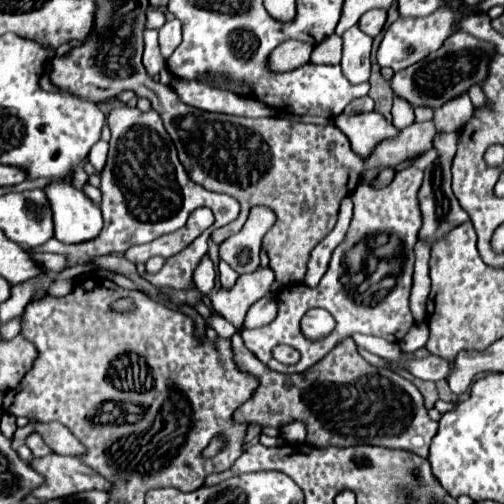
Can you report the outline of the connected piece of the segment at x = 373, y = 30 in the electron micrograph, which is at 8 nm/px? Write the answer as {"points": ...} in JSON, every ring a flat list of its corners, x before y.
{"points":[[371,10,359,18,359,28,365,34,369,34,371,38,375,38,383,30,383,24,386,23,386,20,387,12,385,10]]}

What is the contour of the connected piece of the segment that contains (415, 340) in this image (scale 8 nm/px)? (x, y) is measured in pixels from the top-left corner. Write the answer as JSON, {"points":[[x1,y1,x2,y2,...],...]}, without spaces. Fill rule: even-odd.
{"points":[[415,324,407,336,401,340,401,350,403,352,415,352,419,348,423,348,427,342,427,324]]}

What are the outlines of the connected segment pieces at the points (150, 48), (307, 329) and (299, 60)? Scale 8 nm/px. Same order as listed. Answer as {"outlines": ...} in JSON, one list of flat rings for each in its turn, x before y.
{"outlines":[[[145,30,145,52,143,52,143,66,149,76,159,74,159,70,165,66,165,60,161,58,159,52,159,42,157,42,157,30]],[[307,310,305,316,301,318,301,332,309,340,319,340,325,338,333,332,335,328,335,318,327,310]],[[287,40,279,48,275,48,275,52,271,54,271,58,269,58,271,70,283,72,283,70,299,68,309,62,311,50,313,50,311,44,305,44,299,40]]]}

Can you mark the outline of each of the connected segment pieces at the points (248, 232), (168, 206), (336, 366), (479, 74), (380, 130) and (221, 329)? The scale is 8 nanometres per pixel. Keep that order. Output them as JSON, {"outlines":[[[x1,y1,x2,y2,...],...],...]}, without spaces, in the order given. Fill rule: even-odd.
{"outlines":[[[255,206,249,212,243,230,227,238,219,246,221,260,225,260,237,274,247,274,257,270,257,252,261,248,261,240,265,232,273,228,271,216,273,216,271,210,267,212,263,206]],[[127,106,113,108,107,116,107,124,111,130,109,140,109,156,105,168,101,172,101,210,105,218,105,226,97,238,81,242,81,244,63,244,57,238,47,240,41,246,31,248,31,254,41,252,57,252,69,256,69,266,85,264,95,256,103,254,123,254,127,248,135,244,147,244,167,232,175,232,177,228,185,226,189,214,199,208,207,206,215,214,215,222,209,230,205,230,197,240,193,241,179,254,165,260,163,267,156,274,145,274,143,278,157,288,171,286,171,288,189,288,193,284,193,270,199,264,201,256,208,252,208,240,213,230,233,222,239,216,239,202,227,194,211,192,195,184,187,170,183,168,177,148,163,128,161,118,155,110,139,112]],[[239,334,231,338,231,346,237,368,261,382,251,400,233,412,233,422,249,426,287,426,291,422,303,422,307,426,307,442,313,448,373,444,409,450,427,458,429,444,437,434,437,422,427,416,421,392,397,372,375,368,365,362,351,338,341,340,323,360,319,360,319,364,313,366,319,372,315,382,307,378,307,372,279,374,269,370,243,346]],[[467,32,451,34,437,52,431,52,425,60,409,66,403,72,395,72,391,80,391,88,397,96,405,98,413,106,441,106,447,100,469,90,471,84,479,84,487,78,487,62,493,56,491,44,473,38]],[[375,110,355,116,341,113,335,118,335,126,347,134,357,154,371,154,377,142,399,134,399,130]],[[213,314,211,318,211,328,219,334,219,338,225,338,225,340,229,340,237,332,233,324,229,324,227,320,223,320,223,316,217,316,217,314]]]}

